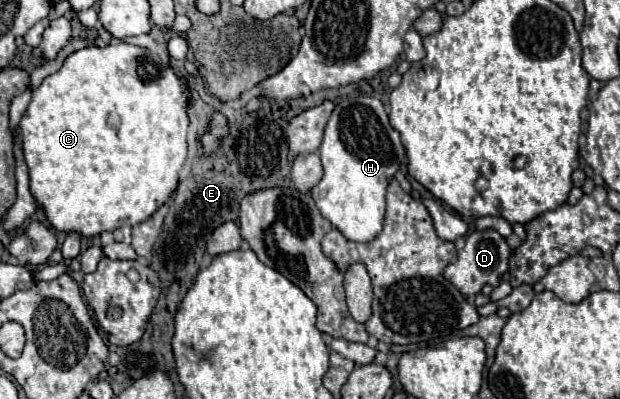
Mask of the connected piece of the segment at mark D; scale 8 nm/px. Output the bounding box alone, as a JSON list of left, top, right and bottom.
[445,229,513,295]

